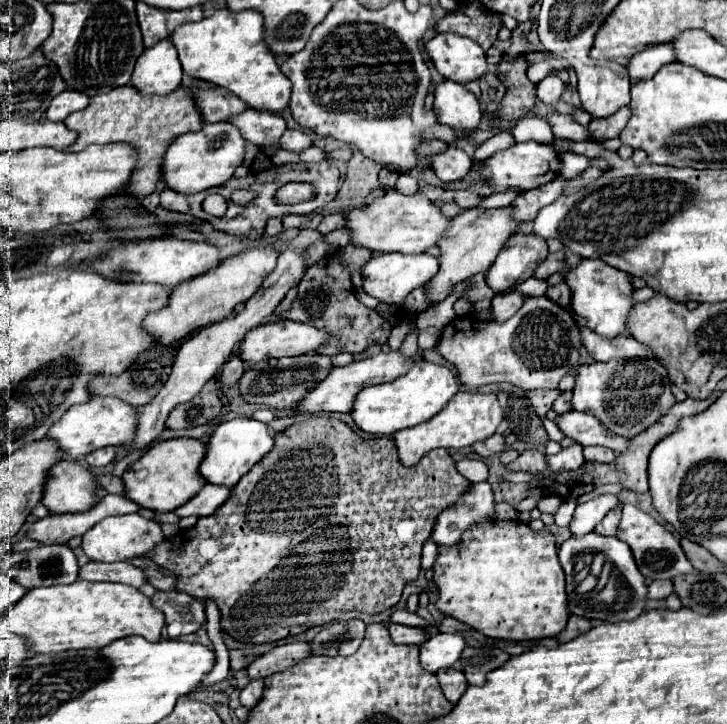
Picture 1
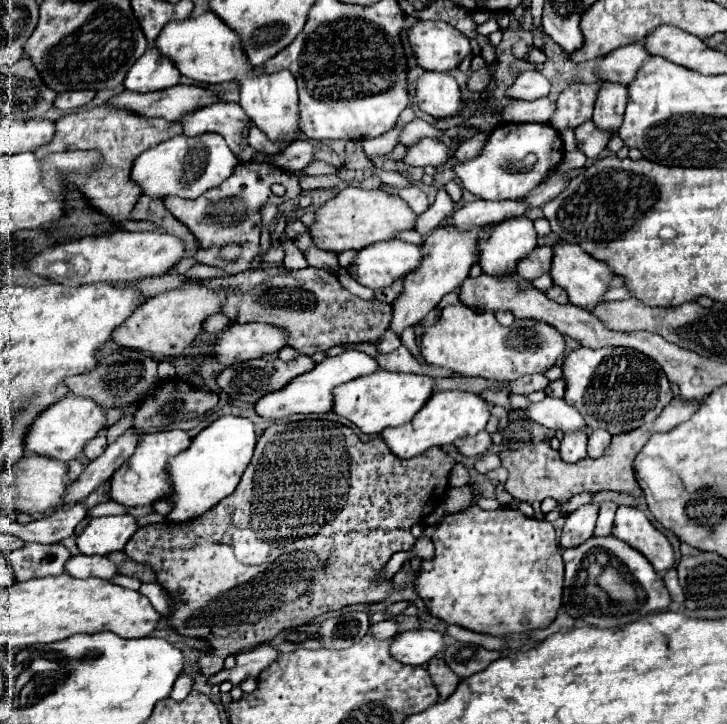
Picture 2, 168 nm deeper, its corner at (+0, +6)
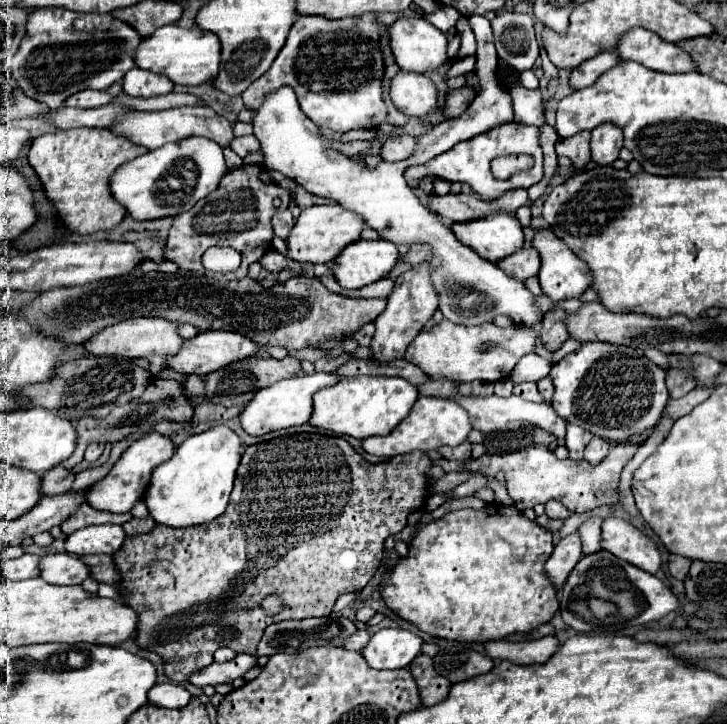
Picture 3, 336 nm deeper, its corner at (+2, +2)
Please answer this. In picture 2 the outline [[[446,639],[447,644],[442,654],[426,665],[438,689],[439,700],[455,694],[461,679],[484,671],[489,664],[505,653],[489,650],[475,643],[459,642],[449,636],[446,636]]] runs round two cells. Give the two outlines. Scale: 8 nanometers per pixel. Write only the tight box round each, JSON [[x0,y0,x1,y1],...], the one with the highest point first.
[[441,636,504,679],[426,655,461,700]]

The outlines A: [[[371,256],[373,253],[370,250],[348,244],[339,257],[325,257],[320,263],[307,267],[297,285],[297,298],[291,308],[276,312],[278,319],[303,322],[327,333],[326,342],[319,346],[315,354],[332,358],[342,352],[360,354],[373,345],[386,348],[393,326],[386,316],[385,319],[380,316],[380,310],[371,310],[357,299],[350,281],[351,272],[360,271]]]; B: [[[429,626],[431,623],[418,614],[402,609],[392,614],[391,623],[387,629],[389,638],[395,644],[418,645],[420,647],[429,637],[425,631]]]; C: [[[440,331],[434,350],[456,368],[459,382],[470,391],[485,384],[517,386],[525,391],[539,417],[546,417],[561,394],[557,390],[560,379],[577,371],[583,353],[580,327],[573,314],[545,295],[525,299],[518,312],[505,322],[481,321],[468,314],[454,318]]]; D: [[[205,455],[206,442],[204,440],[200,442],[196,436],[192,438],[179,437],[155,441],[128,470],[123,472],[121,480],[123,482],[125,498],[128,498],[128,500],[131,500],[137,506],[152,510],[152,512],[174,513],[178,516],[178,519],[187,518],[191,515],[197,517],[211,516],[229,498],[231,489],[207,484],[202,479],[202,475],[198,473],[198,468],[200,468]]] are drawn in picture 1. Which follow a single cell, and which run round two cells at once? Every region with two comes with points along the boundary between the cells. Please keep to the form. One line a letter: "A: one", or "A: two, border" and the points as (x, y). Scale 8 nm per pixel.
A: one
B: two, border (391, 623), (401, 623), (424, 629)
C: two, border (556, 389), (535, 388), (525, 391)
D: two, border (206, 484), (189, 498), (172, 512)

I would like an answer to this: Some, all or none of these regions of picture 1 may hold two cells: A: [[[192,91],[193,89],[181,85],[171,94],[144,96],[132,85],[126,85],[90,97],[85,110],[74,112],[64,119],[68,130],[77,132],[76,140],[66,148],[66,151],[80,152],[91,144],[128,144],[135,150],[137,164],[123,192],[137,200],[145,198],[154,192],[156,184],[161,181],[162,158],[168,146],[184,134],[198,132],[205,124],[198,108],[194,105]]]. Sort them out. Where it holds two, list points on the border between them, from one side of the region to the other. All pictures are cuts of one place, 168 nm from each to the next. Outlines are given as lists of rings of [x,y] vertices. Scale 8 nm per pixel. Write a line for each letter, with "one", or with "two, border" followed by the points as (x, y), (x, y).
A: one

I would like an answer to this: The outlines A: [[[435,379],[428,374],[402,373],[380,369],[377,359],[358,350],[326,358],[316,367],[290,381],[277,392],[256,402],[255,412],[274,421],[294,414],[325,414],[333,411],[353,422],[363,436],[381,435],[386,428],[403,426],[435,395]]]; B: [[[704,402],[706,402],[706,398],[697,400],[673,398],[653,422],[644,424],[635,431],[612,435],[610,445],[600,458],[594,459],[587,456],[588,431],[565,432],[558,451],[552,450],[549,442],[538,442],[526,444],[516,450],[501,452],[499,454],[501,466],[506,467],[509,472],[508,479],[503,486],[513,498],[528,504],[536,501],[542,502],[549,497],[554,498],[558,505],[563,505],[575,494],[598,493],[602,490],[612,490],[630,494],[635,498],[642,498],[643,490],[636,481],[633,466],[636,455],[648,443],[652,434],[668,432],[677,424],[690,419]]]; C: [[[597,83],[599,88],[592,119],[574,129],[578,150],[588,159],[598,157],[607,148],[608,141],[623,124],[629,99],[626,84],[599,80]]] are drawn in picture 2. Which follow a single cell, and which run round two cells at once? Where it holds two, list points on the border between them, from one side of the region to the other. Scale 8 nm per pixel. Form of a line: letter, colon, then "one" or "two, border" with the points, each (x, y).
A: two, border (379, 369), (339, 385), (332, 392), (332, 410)
B: two, border (557, 451), (562, 460), (569, 462), (581, 459), (586, 454)
C: two, border (591, 119), (598, 127), (614, 133)

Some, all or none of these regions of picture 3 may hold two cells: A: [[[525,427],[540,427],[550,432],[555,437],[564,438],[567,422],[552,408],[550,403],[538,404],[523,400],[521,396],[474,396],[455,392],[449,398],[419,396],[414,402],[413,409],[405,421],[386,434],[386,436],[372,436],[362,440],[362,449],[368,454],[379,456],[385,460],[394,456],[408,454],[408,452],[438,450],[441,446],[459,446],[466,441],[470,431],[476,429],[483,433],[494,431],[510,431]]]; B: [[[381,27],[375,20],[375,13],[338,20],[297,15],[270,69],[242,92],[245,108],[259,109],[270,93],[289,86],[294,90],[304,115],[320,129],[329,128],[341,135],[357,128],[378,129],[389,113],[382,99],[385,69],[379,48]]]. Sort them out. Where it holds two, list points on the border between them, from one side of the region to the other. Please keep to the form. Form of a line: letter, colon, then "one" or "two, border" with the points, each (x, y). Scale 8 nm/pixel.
A: two, border (448, 399), (455, 401), (463, 409), (469, 418), (472, 429)
B: one

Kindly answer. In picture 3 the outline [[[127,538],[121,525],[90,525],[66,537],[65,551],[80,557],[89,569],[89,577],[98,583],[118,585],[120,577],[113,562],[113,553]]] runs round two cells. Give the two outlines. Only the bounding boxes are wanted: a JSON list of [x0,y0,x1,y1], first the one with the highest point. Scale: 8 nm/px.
[[65,523,127,557],[81,555,120,585]]

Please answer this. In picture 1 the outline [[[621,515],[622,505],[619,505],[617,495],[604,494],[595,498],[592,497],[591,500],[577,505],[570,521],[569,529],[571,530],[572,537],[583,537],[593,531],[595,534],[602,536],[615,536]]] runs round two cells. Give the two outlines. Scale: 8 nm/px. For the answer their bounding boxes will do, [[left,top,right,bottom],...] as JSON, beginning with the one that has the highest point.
[[570,494,619,537],[593,505,622,536]]

